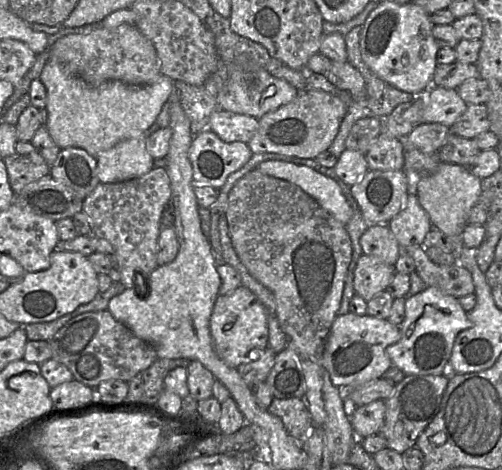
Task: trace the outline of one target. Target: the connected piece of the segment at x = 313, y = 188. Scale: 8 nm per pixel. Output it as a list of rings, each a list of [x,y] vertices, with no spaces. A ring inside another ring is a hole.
[[[278,160],[261,162],[256,169],[299,186],[343,225],[351,219],[353,209],[334,179],[310,167]]]

